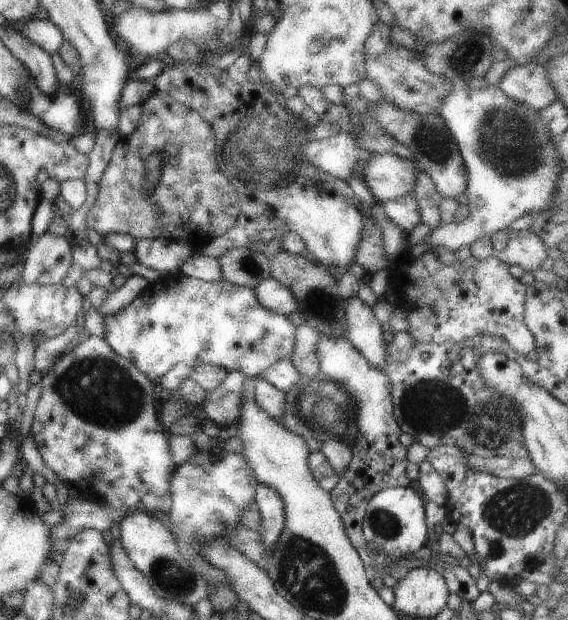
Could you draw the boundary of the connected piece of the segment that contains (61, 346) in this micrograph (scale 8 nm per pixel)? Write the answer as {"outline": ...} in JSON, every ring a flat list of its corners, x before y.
{"outline":[[71,326,55,337,46,338,34,351,34,369,42,372,50,370,55,362,65,353,66,345,80,340,79,326]]}

